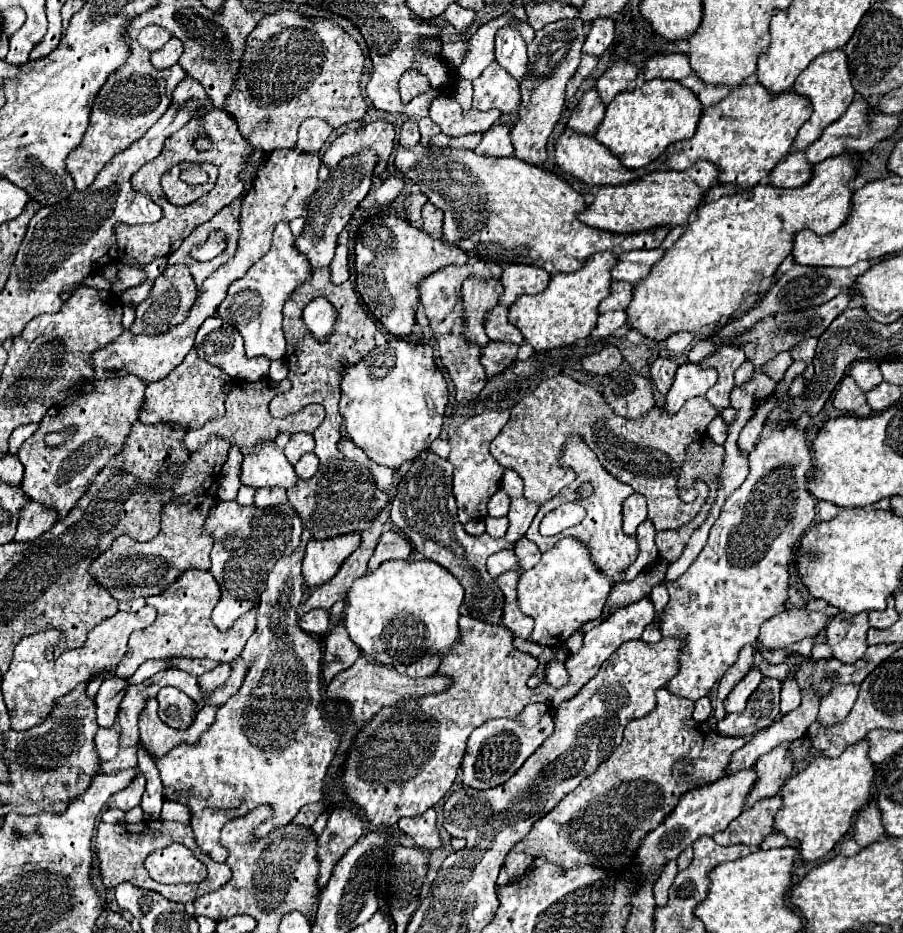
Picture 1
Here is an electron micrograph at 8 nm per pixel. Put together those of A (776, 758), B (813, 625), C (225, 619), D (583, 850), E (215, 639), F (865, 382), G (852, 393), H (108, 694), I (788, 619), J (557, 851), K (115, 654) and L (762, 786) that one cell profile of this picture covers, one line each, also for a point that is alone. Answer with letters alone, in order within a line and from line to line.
A L
B I
C
D J
E
F
G
H
K

